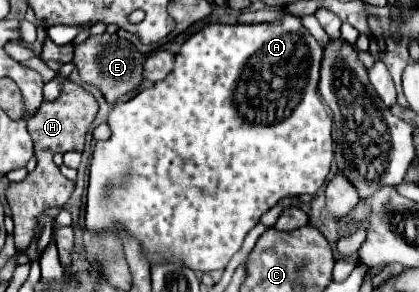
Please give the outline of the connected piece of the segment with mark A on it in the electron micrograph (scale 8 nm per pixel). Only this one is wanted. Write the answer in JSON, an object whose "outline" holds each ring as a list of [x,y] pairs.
{"outline":[[[284,16],[272,24],[210,24],[200,32],[192,34],[176,54],[174,70],[154,86],[142,90],[138,96],[124,104],[114,104],[108,114],[108,126],[112,136],[104,142],[96,142],[94,156],[90,164],[90,184],[88,184],[88,202],[86,202],[86,230],[94,236],[114,234],[120,238],[120,228],[126,230],[130,238],[136,238],[142,246],[142,254],[150,264],[170,262],[188,266],[200,272],[222,270],[230,258],[240,250],[244,236],[258,224],[260,216],[270,210],[280,198],[294,194],[314,194],[326,180],[330,164],[334,158],[334,146],[330,138],[332,116],[328,114],[320,94],[318,94],[318,70],[322,60],[322,48],[300,26],[300,18]]]}

